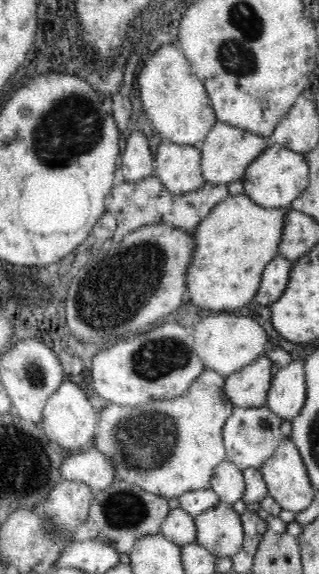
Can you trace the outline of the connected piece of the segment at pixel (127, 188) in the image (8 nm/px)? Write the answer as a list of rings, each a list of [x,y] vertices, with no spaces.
[[[154,174],[136,182],[121,183],[111,193],[112,202],[107,210],[117,220],[113,243],[120,242],[137,228],[160,222],[171,195]]]

